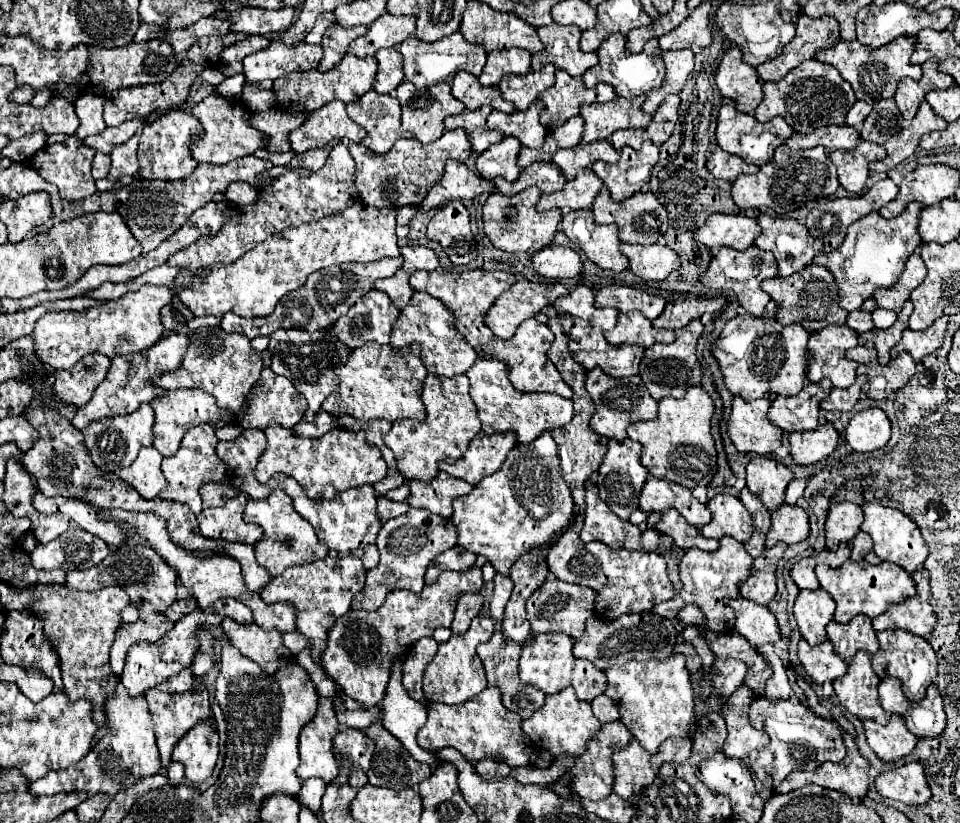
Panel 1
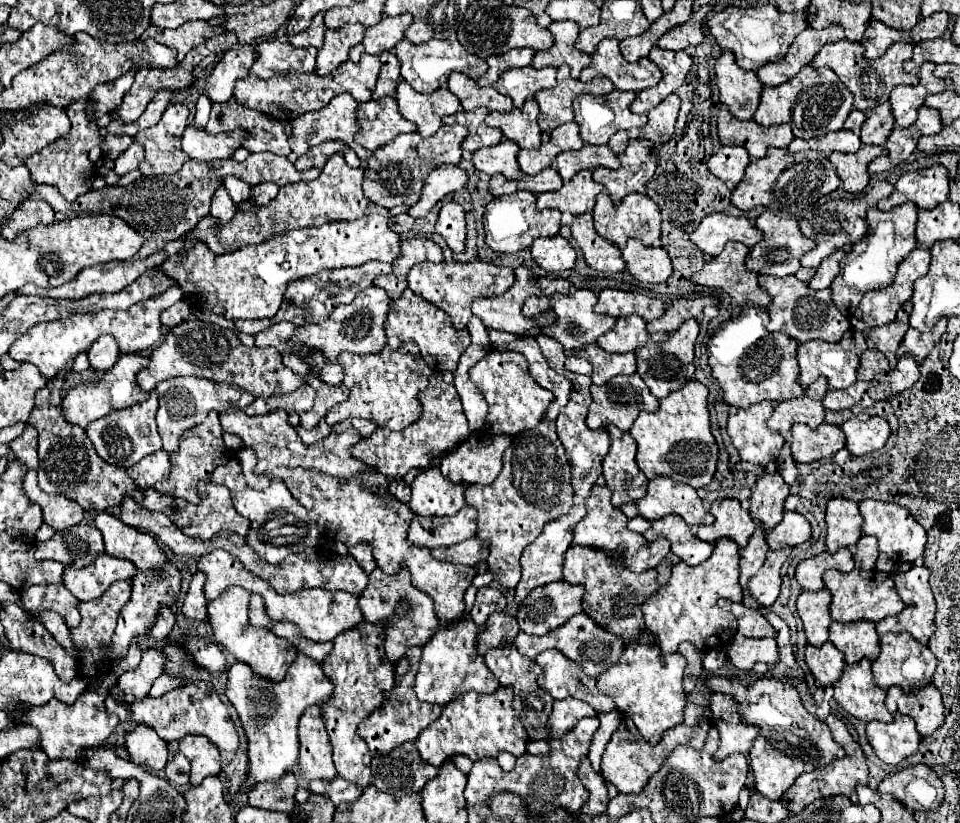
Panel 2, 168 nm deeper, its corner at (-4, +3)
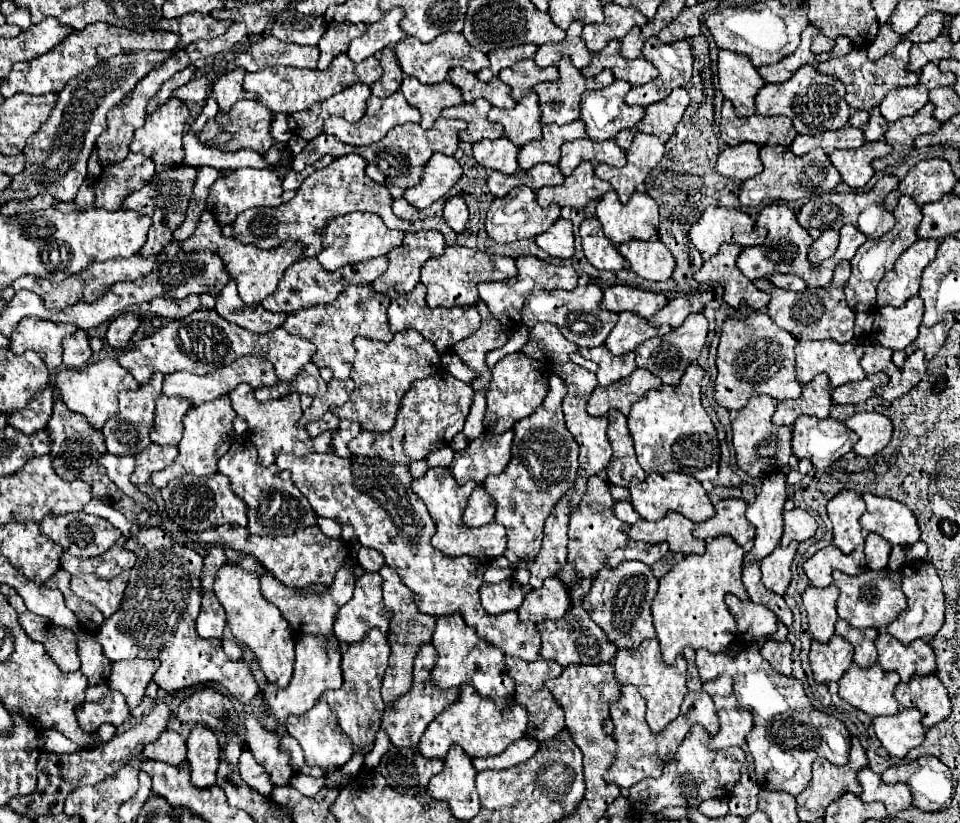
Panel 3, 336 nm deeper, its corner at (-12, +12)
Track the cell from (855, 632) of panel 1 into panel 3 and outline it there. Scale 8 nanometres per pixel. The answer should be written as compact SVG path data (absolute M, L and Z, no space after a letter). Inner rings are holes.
M838 620L836 622L836 634L846 638L854 646L854 662L858 666L868 668L868 666L876 664L876 646L874 646L874 640L878 636L876 628L858 630L858 628L852 628L852 626L844 624L842 620Z

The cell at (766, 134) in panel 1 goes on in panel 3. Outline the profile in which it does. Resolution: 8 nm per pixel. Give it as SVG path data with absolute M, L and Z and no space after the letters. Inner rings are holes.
M728 100L722 104L720 136L728 146L738 146L742 142L754 142L758 146L780 144L790 146L798 132L786 116L762 116L754 114L750 118L738 118Z

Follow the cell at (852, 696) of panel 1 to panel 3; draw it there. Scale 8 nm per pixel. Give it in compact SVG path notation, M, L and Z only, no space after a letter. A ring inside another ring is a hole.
M852 664L840 678L840 698L868 716L894 716L900 708L894 698L894 688L900 682L896 672L884 672L878 664L860 668Z

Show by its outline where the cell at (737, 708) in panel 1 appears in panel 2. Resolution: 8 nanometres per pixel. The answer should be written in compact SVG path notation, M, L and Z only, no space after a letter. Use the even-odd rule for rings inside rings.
M712 693L710 697L712 725L720 731L720 747L714 753L716 761L726 759L732 753L748 753L754 739L760 735L760 729L746 725L738 713L738 701L732 695Z

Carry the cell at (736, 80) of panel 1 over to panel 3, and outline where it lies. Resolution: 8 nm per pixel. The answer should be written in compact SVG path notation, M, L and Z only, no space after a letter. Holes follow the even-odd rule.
M720 50L718 54L718 78L720 90L726 100L734 104L740 118L748 118L756 112L754 96L766 84L748 56L730 50Z

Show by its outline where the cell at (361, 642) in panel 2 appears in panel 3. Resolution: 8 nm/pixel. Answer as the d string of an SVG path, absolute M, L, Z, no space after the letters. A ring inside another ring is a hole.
M376 628L364 636L360 644L350 644L348 650L342 654L342 672L344 672L344 684L338 690L328 690L324 694L330 710L338 716L342 730L352 738L354 748L362 748L370 744L380 730L382 714L384 714L384 702L380 696L380 686L384 678L384 670L388 666L388 638L378 632Z

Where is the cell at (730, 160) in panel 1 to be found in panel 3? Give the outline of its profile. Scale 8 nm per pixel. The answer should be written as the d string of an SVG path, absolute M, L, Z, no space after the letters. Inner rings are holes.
M744 142L740 146L728 146L716 162L716 170L718 174L736 180L736 182L744 182L752 176L758 176L762 172L762 162L758 158L758 146L752 142Z

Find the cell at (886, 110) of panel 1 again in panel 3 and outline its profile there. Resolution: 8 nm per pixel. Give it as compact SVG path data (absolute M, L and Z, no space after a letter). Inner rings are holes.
M872 108L870 110L870 120L864 128L864 136L868 142L878 142L878 140L884 140L884 132L886 132L886 120L880 116L878 108Z

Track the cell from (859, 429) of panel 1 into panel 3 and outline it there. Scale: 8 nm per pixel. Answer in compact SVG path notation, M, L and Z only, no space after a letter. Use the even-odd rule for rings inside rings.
M858 412L846 420L846 426L860 436L854 444L854 452L862 458L878 454L892 438L892 422L878 412Z

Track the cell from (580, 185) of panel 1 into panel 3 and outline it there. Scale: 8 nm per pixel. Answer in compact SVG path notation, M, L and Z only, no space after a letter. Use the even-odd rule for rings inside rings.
M582 162L562 184L540 188L536 192L536 202L544 208L548 208L550 204L584 208L588 202L602 198L610 190L612 190L612 186L608 182L596 180L592 164Z

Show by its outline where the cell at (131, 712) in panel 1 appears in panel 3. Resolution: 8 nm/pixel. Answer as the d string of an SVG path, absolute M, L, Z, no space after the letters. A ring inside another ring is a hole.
M164 730L156 742L144 746L142 754L148 760L160 760L160 762L166 762L170 766L178 766L186 760L186 744L178 732Z

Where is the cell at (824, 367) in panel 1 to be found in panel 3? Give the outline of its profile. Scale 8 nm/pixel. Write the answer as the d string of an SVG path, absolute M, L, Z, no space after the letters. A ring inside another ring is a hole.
M854 338L852 344L836 344L836 342L830 342L830 340L798 342L794 352L796 352L796 380L800 384L808 384L820 372L828 374L830 388L850 384L850 382L858 382L858 380L864 380L864 376L866 376L866 372L860 366L860 360L862 360L862 354L864 354L864 346L862 346L860 338Z

